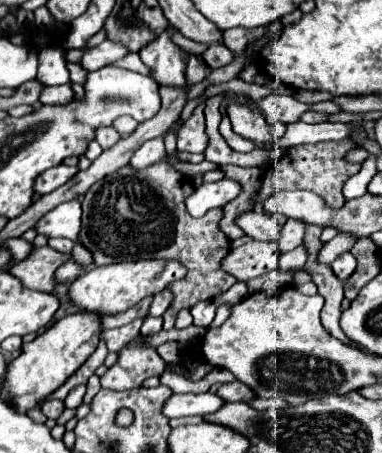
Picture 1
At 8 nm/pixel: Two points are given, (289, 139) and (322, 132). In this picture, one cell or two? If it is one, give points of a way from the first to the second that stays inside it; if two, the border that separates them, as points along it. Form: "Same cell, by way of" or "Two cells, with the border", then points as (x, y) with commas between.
Same cell, by way of (307, 133)

